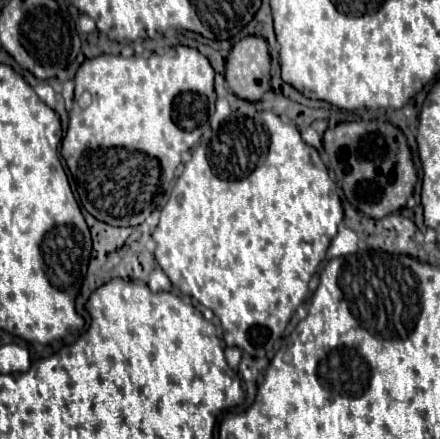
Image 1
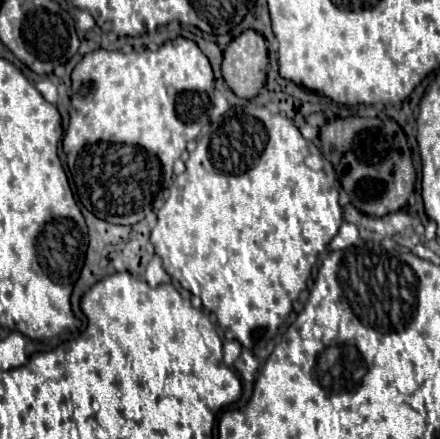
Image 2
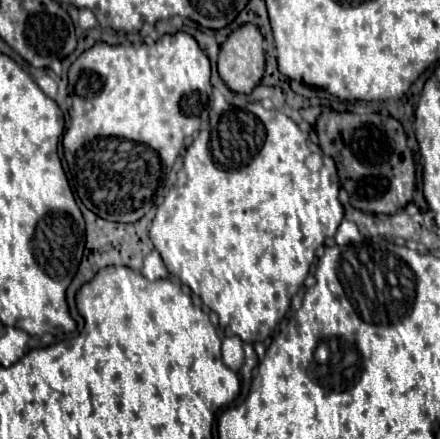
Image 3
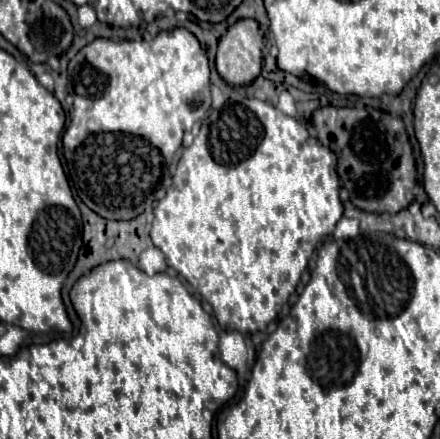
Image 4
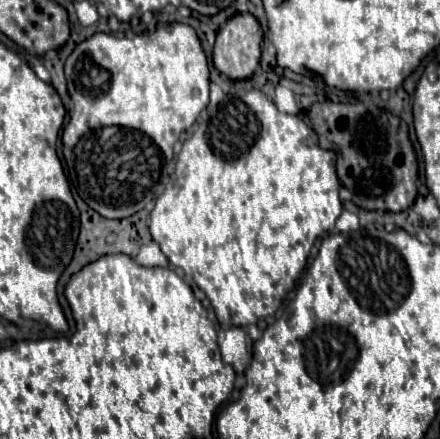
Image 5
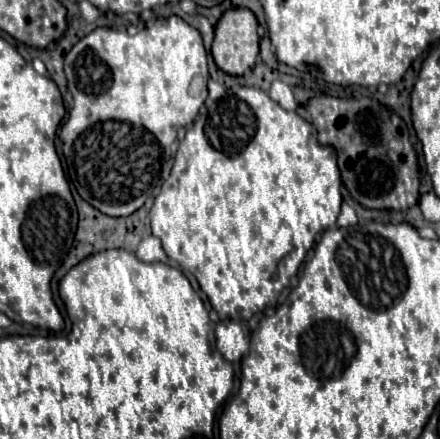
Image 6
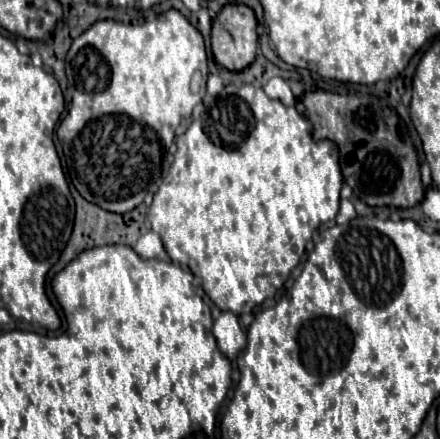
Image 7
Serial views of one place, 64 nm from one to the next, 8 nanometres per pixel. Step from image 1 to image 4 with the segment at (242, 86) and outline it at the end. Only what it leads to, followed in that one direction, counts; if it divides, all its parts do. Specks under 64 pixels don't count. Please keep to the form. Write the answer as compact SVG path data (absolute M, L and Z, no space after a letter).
M238 20L218 42L216 70L230 86L252 84L262 70L264 38L256 20Z

